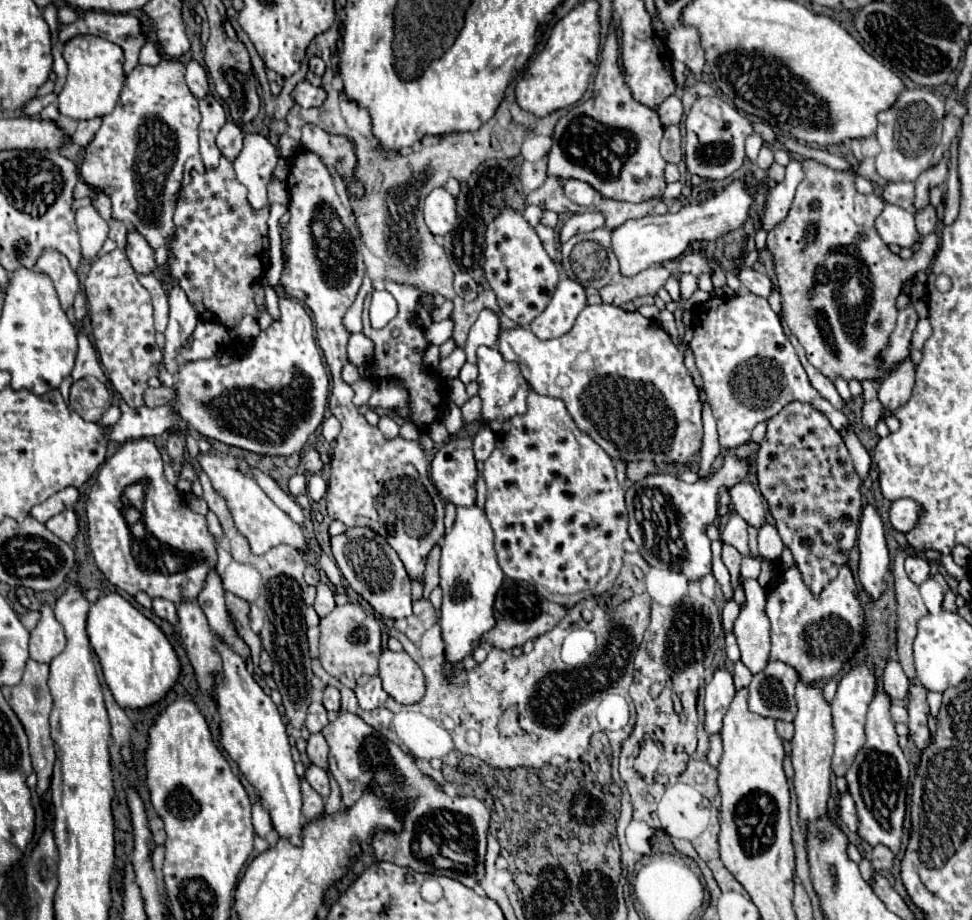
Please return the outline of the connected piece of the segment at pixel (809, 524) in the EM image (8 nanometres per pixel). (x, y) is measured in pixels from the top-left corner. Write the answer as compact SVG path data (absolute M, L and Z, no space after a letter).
M798 400L786 404L782 412L768 420L768 430L760 448L756 452L756 474L758 474L758 490L768 502L770 514L774 516L776 530L786 548L790 548L794 556L794 564L802 572L804 584L818 596L826 584L836 578L842 564L848 562L852 548L858 540L858 526L862 516L862 500L860 486L862 480L854 470L848 448L832 428L832 424L818 412L812 404L802 404Z

